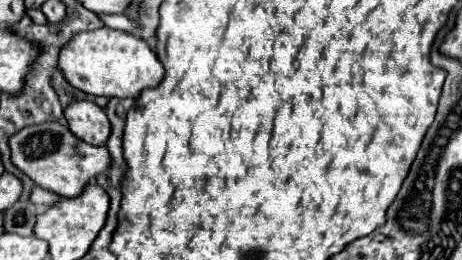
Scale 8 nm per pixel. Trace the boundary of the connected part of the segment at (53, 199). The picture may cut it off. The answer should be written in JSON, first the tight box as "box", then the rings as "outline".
{"box":[30,186,60,206],"outline":[[[36,186],[36,188],[32,190],[32,198],[30,198],[30,202],[34,202],[34,204],[48,204],[48,206],[56,204],[58,200],[60,200],[60,198],[58,198],[54,192],[48,192],[48,190],[40,188],[40,186]]]}

